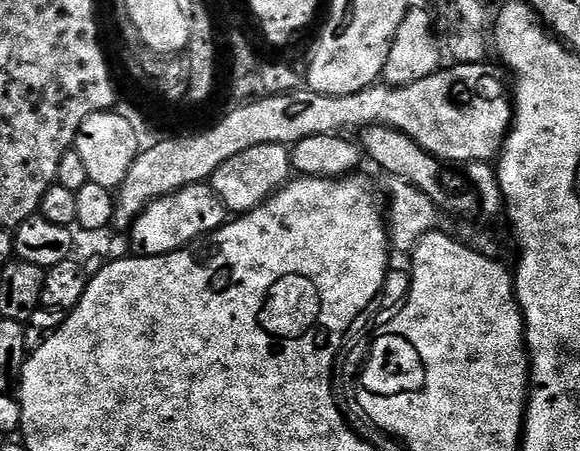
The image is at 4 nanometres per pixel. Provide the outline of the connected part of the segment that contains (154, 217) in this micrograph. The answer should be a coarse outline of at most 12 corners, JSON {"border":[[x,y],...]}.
{"border":[[206,182],[154,199],[129,228],[143,255],[168,255],[228,222]]}

